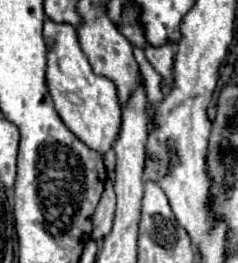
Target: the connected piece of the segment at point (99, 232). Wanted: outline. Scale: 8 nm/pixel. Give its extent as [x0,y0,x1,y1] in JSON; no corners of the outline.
[91,180,115,240]

